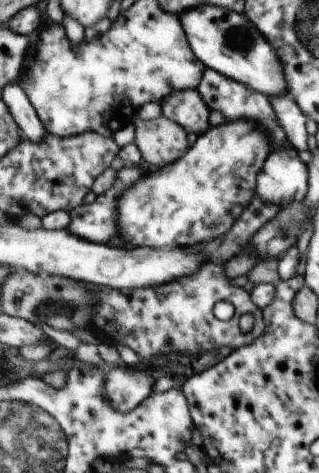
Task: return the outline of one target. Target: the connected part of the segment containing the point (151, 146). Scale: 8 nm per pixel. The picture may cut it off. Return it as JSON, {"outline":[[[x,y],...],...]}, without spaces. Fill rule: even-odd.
{"outline":[[[133,115],[129,120],[135,128],[134,143],[149,169],[164,167],[179,160],[191,146],[192,136],[163,115],[152,120],[140,120]]]}

